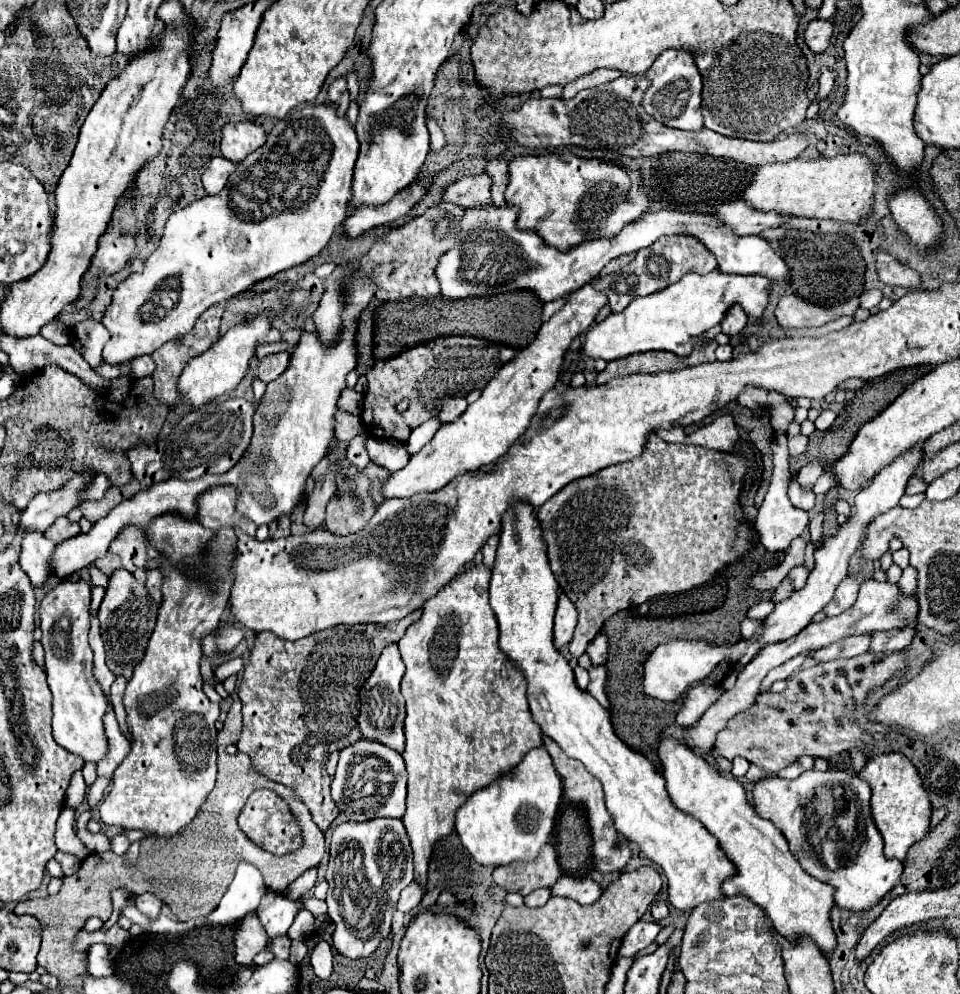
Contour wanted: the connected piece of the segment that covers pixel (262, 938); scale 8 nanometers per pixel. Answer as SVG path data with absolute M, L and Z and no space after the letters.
M256 912L244 914L236 932L236 962L240 966L250 966L252 958L264 948L266 940L266 930L260 926Z

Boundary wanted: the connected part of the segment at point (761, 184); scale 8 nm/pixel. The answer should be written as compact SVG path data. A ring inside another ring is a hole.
M842 154L834 158L820 158L820 160L794 158L790 162L764 164L754 168L752 180L740 190L740 198L748 206L764 212L776 210L780 214L794 214L794 216L808 216L808 218L834 218L840 222L856 222L856 224L866 214L870 214L872 194L874 194L874 172L870 160L862 154Z

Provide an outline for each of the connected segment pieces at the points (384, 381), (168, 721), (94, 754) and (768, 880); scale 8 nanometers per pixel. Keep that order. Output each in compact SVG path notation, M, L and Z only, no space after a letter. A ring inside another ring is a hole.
M440 336L406 348L398 356L376 360L366 374L368 390L362 408L364 428L368 434L374 430L376 438L396 438L400 442L408 442L410 432L438 414L438 408L442 408L448 398L466 396L466 392L476 388L476 382L482 390L498 368L502 368L514 356L514 348L490 340L474 336ZM402 400L408 400L410 406L404 412L398 412L396 404Z
M228 484L208 488L196 500L196 522L214 532L202 552L202 572L194 574L186 566L166 560L170 572L164 574L156 630L124 694L128 726L134 736L132 750L114 770L112 790L100 804L104 824L174 838L196 818L214 788L218 770L214 722L220 708L202 690L200 638L218 626L228 604L238 542L236 530L248 536L256 534L256 524L236 512L236 500L238 490Z
M64 580L52 588L40 602L42 646L46 650L44 670L52 690L52 728L54 740L84 762L98 764L108 754L108 738L104 732L104 716L108 698L94 678L94 652L88 644L90 630L90 582Z
M666 738L658 746L658 758L662 762L662 776L666 778L666 790L672 804L684 814L702 822L702 826L718 840L722 854L734 864L736 876L722 882L726 896L748 896L762 906L772 920L778 934L784 938L812 938L824 956L830 956L836 946L836 932L832 928L830 910L834 906L834 888L810 876L788 850L788 842L782 832L748 802L746 790L736 778L718 772L696 756L684 742Z

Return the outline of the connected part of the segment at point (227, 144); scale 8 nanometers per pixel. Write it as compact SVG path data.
M246 120L236 124L226 124L222 128L220 152L224 158L238 164L242 158L246 158L250 152L260 148L264 142L266 142L266 132L256 122Z

